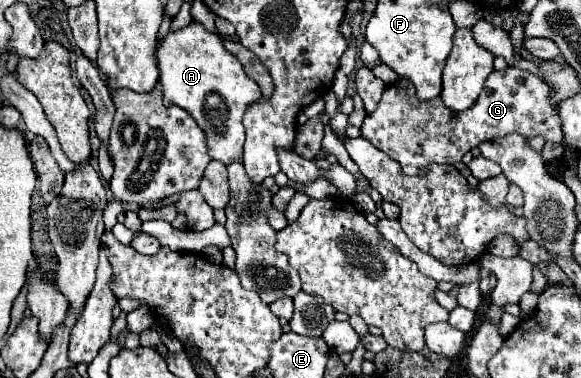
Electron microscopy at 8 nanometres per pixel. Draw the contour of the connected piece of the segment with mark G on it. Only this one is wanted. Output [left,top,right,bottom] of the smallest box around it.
[361,66,563,176]

